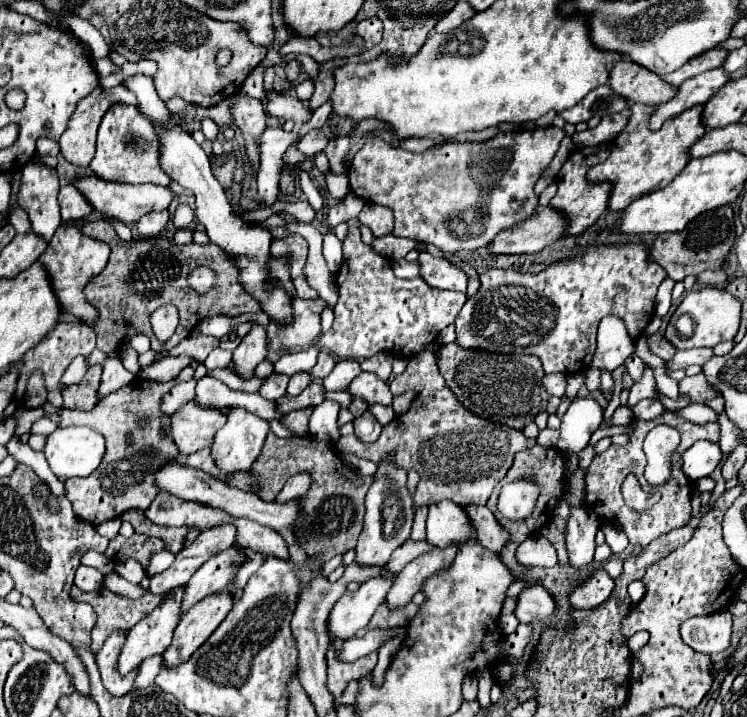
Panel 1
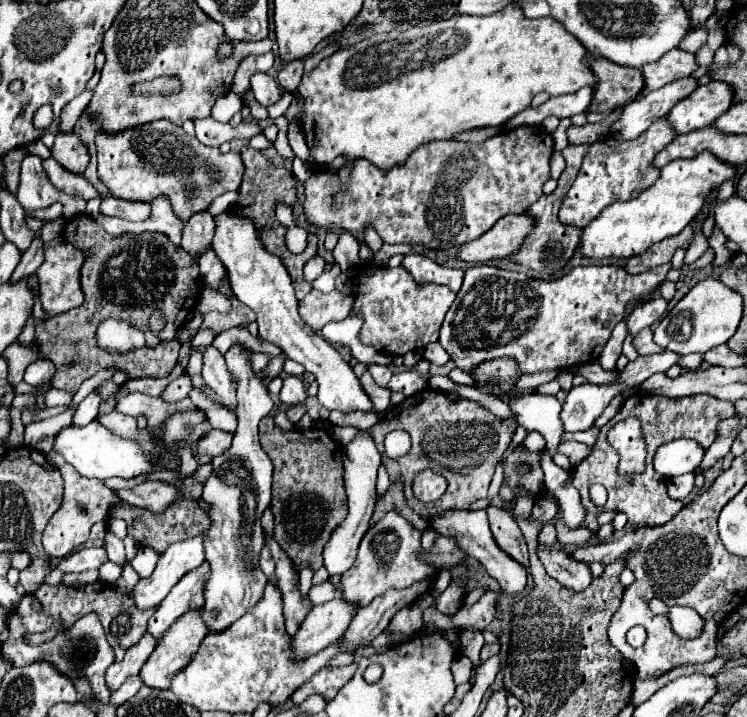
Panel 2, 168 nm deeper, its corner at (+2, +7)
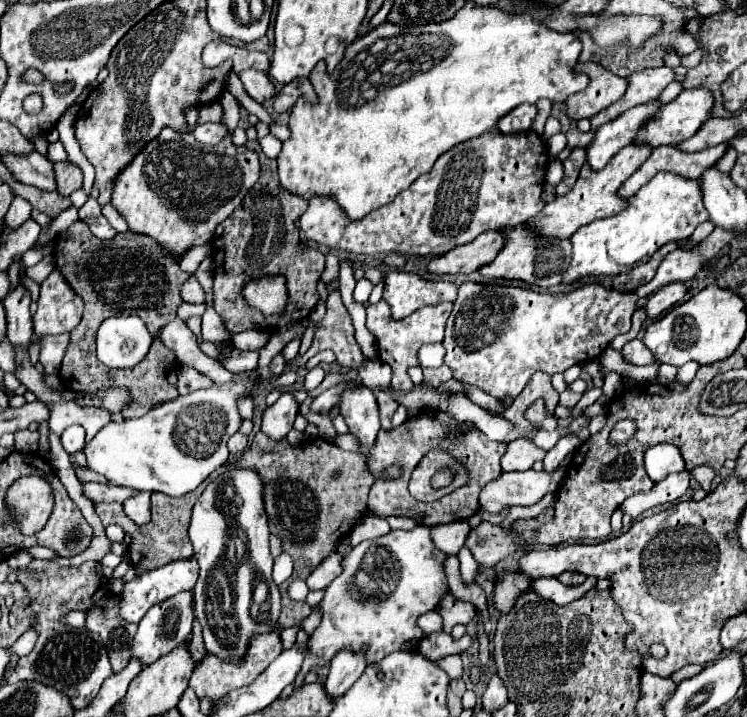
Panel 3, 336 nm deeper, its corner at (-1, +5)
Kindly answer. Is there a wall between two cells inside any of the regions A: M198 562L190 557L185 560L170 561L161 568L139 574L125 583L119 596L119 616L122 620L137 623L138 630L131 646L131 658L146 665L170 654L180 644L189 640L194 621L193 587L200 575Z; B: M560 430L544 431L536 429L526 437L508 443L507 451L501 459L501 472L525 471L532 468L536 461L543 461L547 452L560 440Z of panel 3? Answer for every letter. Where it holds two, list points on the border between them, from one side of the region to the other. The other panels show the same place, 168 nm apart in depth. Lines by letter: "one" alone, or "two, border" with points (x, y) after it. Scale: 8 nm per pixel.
A: two, border (192, 590), (186, 589), (161, 600), (138, 623)
B: two, border (525, 437), (536, 444), (547, 451)

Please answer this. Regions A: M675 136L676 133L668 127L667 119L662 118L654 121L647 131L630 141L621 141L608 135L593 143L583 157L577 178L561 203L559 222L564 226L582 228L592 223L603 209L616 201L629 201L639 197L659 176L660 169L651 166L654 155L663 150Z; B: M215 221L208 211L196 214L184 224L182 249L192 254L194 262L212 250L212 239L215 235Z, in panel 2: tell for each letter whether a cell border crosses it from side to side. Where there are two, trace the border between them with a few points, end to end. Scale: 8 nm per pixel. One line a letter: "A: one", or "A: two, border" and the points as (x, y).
A: one
B: one

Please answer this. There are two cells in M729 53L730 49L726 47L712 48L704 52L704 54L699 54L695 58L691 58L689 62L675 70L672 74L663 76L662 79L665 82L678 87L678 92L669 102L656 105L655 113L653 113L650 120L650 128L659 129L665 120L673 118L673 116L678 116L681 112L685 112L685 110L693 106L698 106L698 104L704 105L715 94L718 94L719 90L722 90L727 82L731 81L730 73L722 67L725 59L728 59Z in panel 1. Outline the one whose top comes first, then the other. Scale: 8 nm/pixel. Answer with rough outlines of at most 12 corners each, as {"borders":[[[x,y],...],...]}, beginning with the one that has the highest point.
{"borders":[[[712,48],[662,79],[679,87],[717,67],[730,49]],[[723,67],[685,80],[669,102],[656,105],[651,129],[704,105],[727,82]]]}

